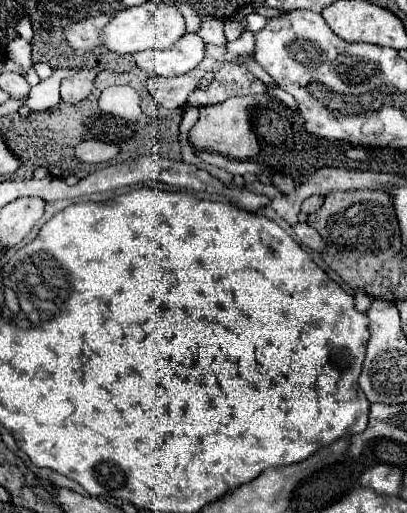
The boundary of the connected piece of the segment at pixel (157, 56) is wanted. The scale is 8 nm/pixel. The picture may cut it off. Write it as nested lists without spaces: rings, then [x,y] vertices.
[[[185,33],[171,49],[135,53],[133,59],[137,67],[145,69],[149,75],[177,77],[189,73],[203,61],[203,47],[205,43],[197,33]]]

